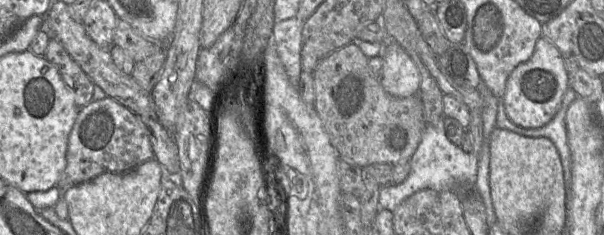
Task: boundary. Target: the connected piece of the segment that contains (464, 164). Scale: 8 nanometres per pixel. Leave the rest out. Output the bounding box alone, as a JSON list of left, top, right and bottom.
[380,121,478,212]

